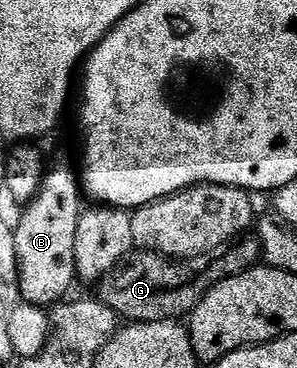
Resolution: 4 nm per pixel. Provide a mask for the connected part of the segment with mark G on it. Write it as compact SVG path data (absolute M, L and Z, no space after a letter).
M255 235L237 237L231 245L217 252L207 263L200 264L192 259L177 261L164 257L160 253L140 251L127 263L121 265L116 272L109 273L103 281L99 282L98 297L116 312L117 318L128 323L156 320L175 321L187 318L193 307L208 294L209 289L222 283L222 279L242 275L247 269L257 268L261 261L260 238Z

